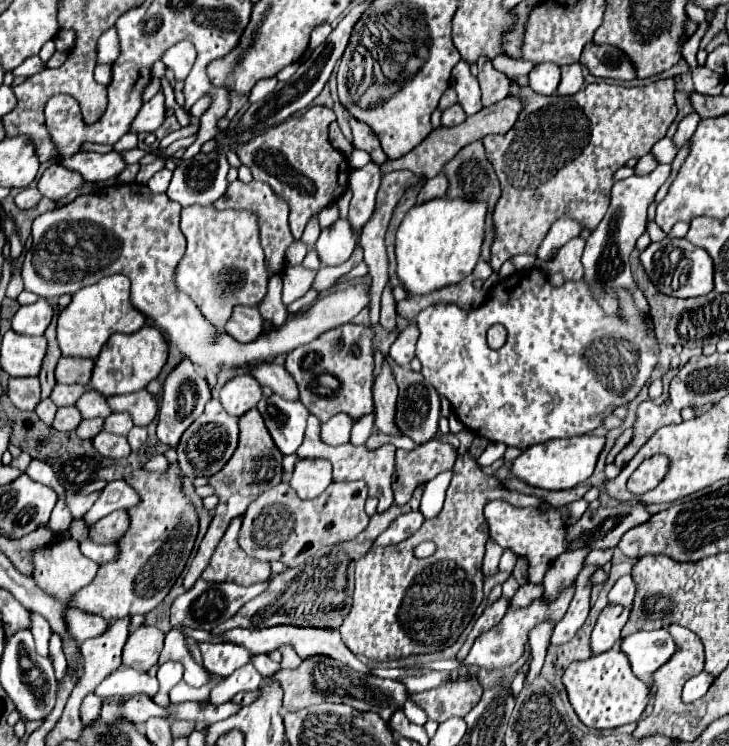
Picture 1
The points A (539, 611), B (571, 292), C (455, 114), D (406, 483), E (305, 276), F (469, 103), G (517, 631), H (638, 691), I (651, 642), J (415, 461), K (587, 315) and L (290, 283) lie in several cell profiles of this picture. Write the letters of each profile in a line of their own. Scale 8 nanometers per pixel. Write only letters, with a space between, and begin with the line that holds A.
A G
B K
C
D J
E L
F
H
I

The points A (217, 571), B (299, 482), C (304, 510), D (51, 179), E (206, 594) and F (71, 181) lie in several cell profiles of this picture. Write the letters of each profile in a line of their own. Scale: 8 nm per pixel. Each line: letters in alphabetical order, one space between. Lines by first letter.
A
B
C
D F
E

